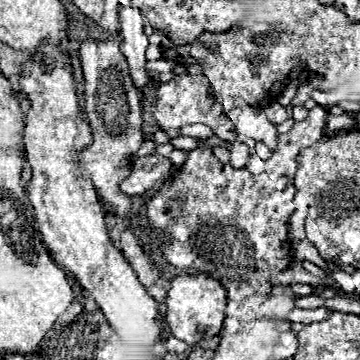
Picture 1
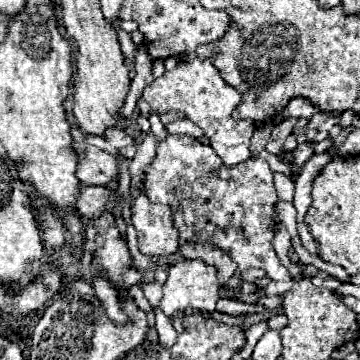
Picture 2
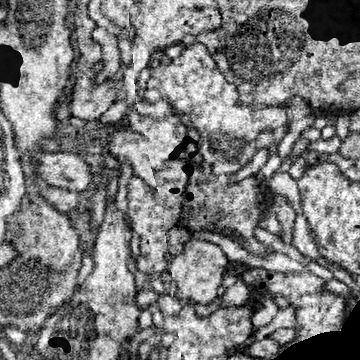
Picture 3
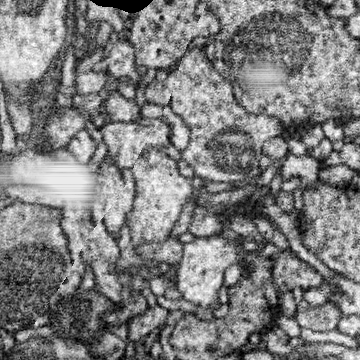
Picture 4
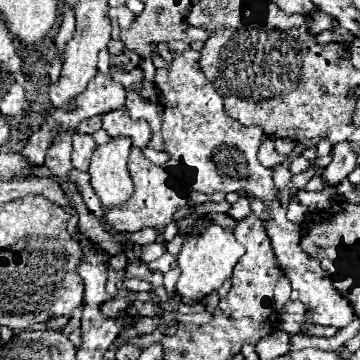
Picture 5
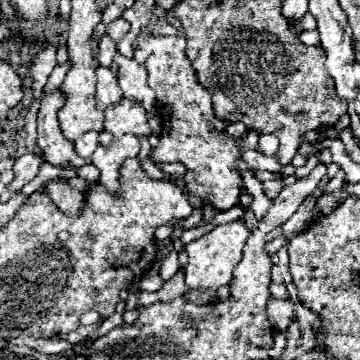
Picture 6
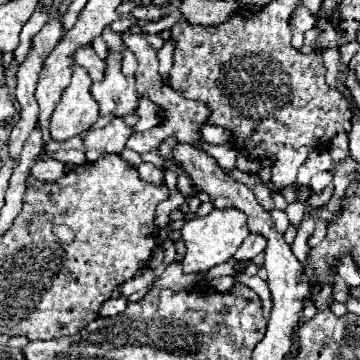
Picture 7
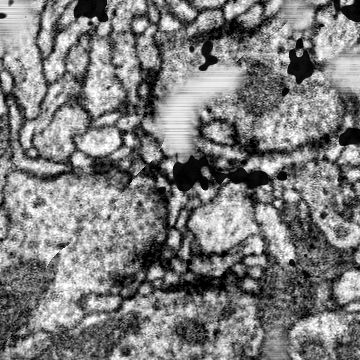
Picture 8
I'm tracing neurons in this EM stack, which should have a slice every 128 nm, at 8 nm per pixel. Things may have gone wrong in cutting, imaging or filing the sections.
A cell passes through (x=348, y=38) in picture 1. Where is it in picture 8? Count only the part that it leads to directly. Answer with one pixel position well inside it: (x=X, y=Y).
(x=248, y=72)

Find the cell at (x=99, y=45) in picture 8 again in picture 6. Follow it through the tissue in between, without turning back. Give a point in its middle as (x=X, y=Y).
(x=128, y=117)

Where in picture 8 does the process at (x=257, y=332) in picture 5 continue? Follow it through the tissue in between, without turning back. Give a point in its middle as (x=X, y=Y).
(x=214, y=334)

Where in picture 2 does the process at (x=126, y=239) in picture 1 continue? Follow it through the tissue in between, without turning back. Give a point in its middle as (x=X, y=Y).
(x=91, y=200)

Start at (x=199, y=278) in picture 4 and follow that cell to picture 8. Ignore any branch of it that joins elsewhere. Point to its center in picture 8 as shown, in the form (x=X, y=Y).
(x=219, y=226)

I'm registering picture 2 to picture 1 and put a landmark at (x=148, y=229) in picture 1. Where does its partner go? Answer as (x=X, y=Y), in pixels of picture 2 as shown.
(x=141, y=220)

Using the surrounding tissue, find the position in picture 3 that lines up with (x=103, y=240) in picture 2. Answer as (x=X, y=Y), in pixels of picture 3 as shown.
(x=103, y=250)

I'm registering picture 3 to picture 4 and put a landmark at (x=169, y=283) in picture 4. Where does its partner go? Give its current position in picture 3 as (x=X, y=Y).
(x=166, y=299)

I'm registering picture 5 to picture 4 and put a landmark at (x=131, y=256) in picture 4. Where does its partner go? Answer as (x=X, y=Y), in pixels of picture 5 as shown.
(x=128, y=262)

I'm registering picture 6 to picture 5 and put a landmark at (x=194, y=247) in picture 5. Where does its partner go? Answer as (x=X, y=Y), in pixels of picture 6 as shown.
(x=200, y=256)

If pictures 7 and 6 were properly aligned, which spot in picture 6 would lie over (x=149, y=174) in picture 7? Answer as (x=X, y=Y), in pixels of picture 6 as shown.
(x=155, y=183)

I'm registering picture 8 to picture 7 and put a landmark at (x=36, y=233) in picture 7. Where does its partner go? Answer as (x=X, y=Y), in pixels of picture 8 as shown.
(x=30, y=240)

